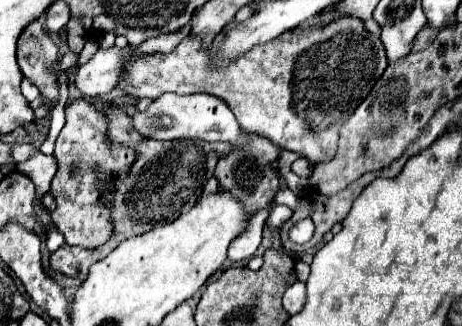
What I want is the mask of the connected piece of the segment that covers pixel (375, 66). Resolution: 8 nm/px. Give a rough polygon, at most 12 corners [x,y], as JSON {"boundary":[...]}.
{"boundary":[[363,21],[289,31],[225,69],[185,37],[119,89],[209,93],[247,133],[337,151],[387,69]]}

